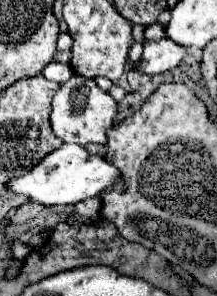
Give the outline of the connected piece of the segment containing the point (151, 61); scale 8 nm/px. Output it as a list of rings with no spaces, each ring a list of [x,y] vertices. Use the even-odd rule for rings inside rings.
[[[163,38],[159,42],[147,42],[141,62],[135,64],[135,70],[147,76],[163,74],[179,66],[185,54],[187,50],[183,50],[183,46],[175,46],[175,42],[171,42],[169,38]]]

